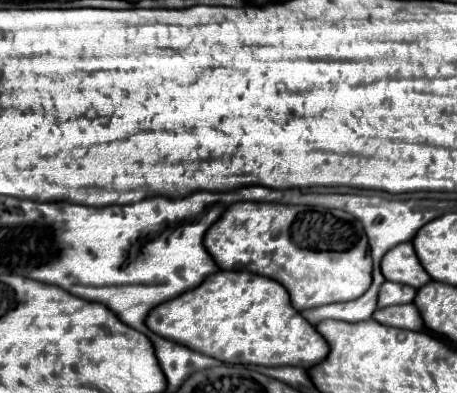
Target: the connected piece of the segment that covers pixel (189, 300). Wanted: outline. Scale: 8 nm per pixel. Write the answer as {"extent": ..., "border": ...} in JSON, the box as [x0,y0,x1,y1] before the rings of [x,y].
{"extent":[147,271,327,369],"border":[[[217,271],[193,291],[153,307],[147,327],[163,339],[233,365],[295,365],[309,369],[327,355],[325,339],[291,307],[283,285],[247,271]]]}

